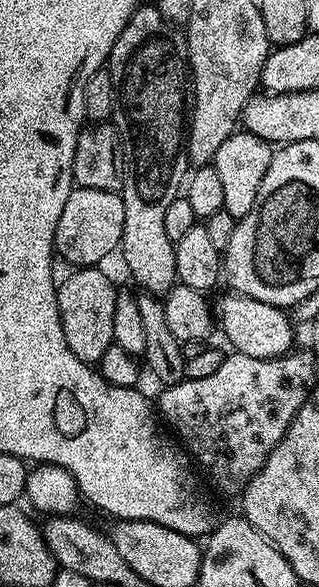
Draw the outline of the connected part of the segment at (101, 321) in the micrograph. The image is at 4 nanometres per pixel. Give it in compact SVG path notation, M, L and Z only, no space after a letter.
M101 267L78 268L66 281L57 285L58 309L60 310L60 322L64 330L64 338L76 354L85 364L94 366L102 359L114 344L114 315L120 299L120 293L114 289L114 284L102 273Z

